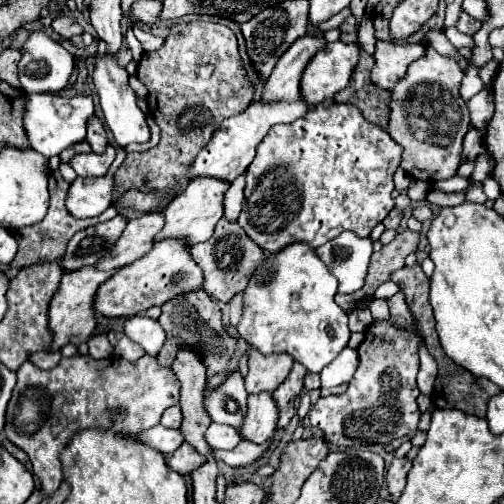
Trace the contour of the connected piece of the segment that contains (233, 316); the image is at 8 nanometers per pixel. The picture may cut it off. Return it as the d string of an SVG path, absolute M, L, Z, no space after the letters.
M236 294L236 298L232 298L230 302L230 324L236 326L242 318L242 294Z

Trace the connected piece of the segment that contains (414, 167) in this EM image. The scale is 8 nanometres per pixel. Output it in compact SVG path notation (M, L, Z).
M428 46L426 56L412 62L406 78L392 88L390 136L404 150L400 166L410 178L438 182L452 178L458 172L462 164L464 134L470 130L468 106L458 92L462 76L464 72L454 58L442 56Z

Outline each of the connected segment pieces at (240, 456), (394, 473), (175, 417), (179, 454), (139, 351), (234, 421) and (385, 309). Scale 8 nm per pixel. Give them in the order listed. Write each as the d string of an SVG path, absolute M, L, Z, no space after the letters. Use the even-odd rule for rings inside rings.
M244 440L230 452L226 452L226 450L216 452L214 450L214 454L216 454L216 458L222 458L228 466L248 466L254 460L258 460L266 448L268 448L268 442L266 444L252 444L252 442Z
M394 458L392 460L392 466L388 468L388 474L386 474L386 482L388 482L388 490L392 494L392 500L396 500L404 486L406 486L406 476L408 472L412 470L412 460L410 458Z
M170 406L164 414L162 414L162 420L160 420L162 426L166 428L180 428L182 424L182 412L180 412L180 406Z
M182 442L182 444L176 448L176 452L174 452L170 458L166 458L166 462L168 462L168 466L170 466L172 470L176 470L178 474L190 474L192 470L196 470L196 468L204 462L204 458L202 458L190 444Z
M126 335L120 339L114 348L114 355L116 357L124 358L132 362L138 360L144 354L143 348L132 342Z
M234 372L220 388L216 390L208 390L206 388L206 410L210 410L210 418L212 422L218 424L228 424L234 428L242 428L244 418L246 418L246 410L248 410L248 392L244 386L244 378L240 376L240 372Z
M373 299L368 306L373 317L373 323L378 320L387 320L390 316L389 306L385 299Z

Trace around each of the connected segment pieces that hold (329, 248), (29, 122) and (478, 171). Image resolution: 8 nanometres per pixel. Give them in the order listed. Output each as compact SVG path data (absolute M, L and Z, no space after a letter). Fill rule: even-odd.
M342 232L334 242L326 242L316 250L316 256L332 268L338 280L338 292L354 294L364 286L374 240L358 238L354 232Z
M30 94L24 114L24 128L32 148L46 158L58 156L62 150L86 140L88 120L94 116L92 96L60 96L60 94Z
M482 154L476 158L474 162L474 172L472 172L472 178L474 180L482 180L482 178L490 178L490 172L494 168L494 160L488 156L488 154Z

